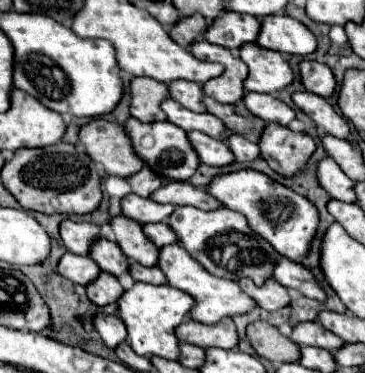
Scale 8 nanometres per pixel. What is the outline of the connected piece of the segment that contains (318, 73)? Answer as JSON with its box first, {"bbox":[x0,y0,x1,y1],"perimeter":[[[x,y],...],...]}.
{"bbox":[299,61,335,97],"perimeter":[[[301,61],[299,63],[299,75],[301,75],[301,83],[305,85],[307,91],[321,95],[321,97],[329,97],[335,91],[335,77],[331,73],[331,69],[327,69],[325,63],[317,63],[317,61]]]}

